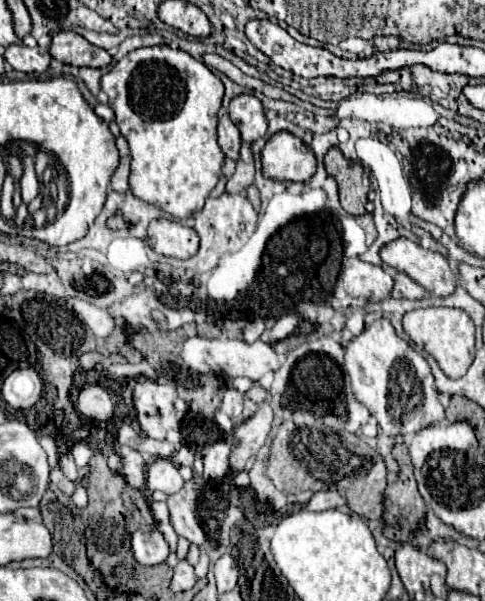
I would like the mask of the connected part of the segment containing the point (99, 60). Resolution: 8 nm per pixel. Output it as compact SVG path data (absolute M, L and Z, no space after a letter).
M65 30L53 36L49 52L55 60L71 66L107 68L111 64L111 56L103 48L97 48L89 44L83 36Z

